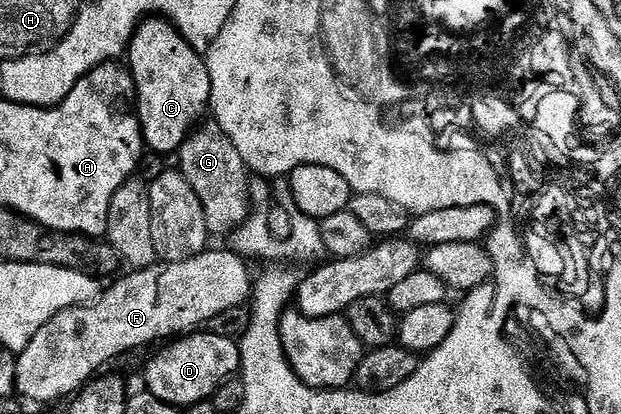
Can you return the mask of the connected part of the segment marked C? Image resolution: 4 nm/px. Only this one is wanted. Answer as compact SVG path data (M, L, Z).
M149 16L136 27L136 33L132 35L132 41L128 43L126 65L131 70L132 79L136 85L136 114L140 117L145 147L151 153L153 150L156 154L175 155L203 119L200 117L209 113L212 85L207 61L202 57L201 51L193 48L182 37L173 22L159 16Z

